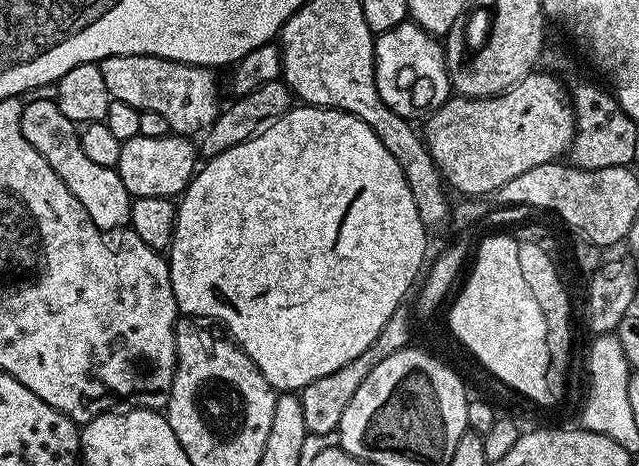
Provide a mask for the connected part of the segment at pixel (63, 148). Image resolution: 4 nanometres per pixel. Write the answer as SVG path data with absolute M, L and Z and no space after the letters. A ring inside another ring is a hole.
M38 99L35 103L24 104L21 131L25 139L29 139L33 147L37 147L37 151L49 163L49 167L57 171L65 187L69 187L69 191L77 195L81 207L85 207L89 219L93 219L97 228L114 231L130 226L133 198L125 183L121 183L118 168L101 167L86 157L85 150L81 148L76 122L70 121L63 114L58 100Z

